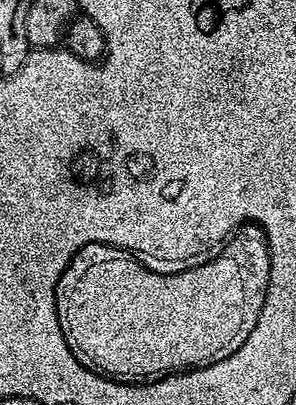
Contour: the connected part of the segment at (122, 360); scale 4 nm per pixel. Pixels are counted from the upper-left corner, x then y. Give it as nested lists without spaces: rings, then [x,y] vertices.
[[[253,217],[240,219],[236,222],[236,227],[228,234],[224,234],[221,247],[204,257],[203,261],[191,262],[186,266],[179,266],[177,269],[159,269],[151,266],[133,247],[120,247],[119,244],[104,241],[91,241],[82,244],[69,262],[61,269],[61,274],[57,275],[57,287],[53,297],[54,320],[57,329],[61,332],[61,341],[64,342],[65,350],[77,361],[80,369],[89,372],[93,378],[111,378],[114,384],[130,385],[134,388],[149,387],[158,381],[169,382],[181,376],[186,376],[188,372],[210,368],[214,365],[214,360],[220,356],[232,356],[234,352],[240,354],[240,346],[246,342],[248,334],[252,334],[254,320],[262,317],[264,307],[267,306],[268,296],[271,293],[273,253],[270,239],[265,235],[262,224]]]

